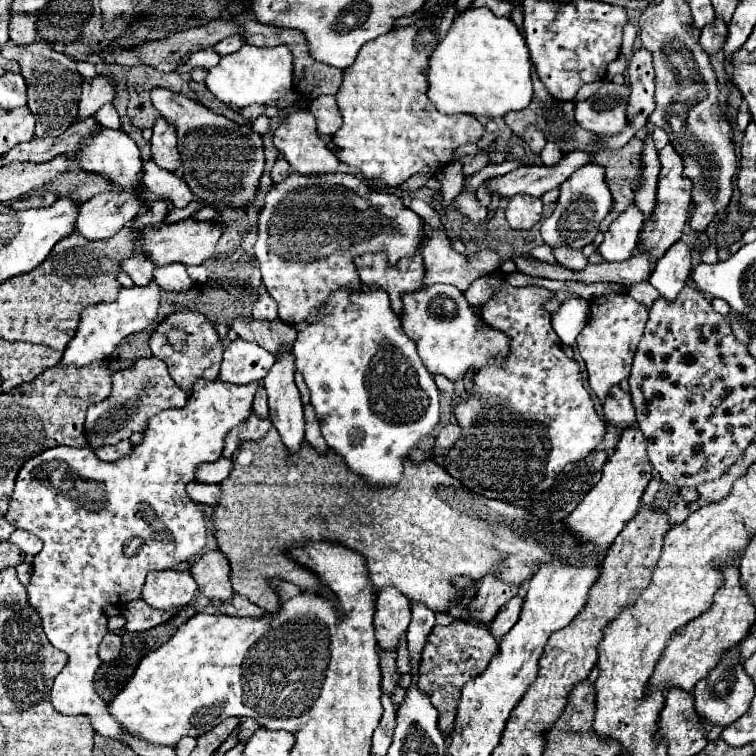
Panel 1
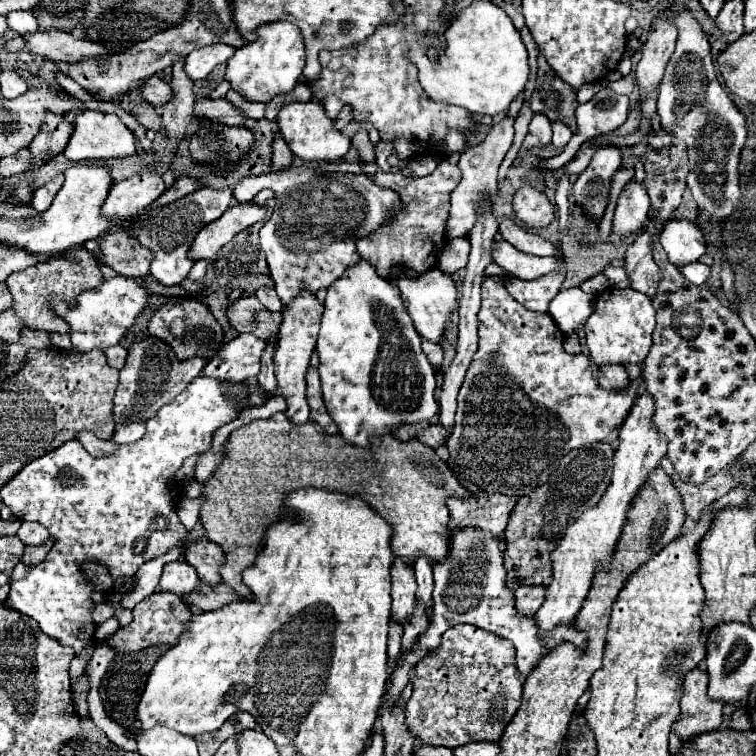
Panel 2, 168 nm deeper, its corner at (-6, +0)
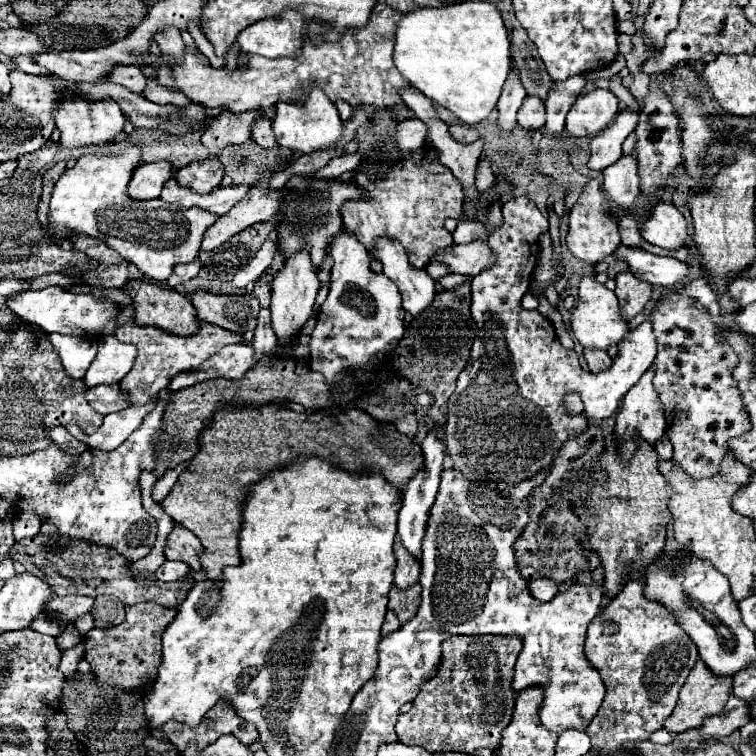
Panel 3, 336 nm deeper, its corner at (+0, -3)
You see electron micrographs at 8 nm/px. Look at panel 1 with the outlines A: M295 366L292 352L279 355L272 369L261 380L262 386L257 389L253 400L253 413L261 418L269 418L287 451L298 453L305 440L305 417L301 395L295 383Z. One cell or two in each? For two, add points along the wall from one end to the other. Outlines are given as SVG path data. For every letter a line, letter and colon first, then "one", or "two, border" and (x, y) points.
A: two, border (262, 385), (266, 392), (269, 417)

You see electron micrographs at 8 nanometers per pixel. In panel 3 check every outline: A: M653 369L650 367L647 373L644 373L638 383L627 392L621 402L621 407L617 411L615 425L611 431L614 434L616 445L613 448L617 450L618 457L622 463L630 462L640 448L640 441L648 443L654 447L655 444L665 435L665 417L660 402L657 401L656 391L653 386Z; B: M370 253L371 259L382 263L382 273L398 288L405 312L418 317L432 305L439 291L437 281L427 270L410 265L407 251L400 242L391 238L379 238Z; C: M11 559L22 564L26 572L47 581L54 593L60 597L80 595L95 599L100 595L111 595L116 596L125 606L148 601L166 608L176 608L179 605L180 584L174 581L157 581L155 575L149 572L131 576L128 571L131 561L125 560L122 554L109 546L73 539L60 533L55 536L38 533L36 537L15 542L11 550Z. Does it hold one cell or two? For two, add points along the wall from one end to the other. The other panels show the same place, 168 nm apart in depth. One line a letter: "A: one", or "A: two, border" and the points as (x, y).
A: one
B: one
C: one

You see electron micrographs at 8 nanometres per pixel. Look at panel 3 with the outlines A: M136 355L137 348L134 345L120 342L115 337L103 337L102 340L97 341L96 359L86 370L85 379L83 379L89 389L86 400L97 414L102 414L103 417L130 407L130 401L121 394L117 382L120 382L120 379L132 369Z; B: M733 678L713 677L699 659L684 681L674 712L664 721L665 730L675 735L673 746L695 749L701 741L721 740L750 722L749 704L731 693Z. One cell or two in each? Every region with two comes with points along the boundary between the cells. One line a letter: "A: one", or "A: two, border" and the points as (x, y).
A: two, border (116, 384), (99, 384), (89, 389)
B: two, border (731, 693), (717, 714), (708, 716), (697, 727), (675, 735)

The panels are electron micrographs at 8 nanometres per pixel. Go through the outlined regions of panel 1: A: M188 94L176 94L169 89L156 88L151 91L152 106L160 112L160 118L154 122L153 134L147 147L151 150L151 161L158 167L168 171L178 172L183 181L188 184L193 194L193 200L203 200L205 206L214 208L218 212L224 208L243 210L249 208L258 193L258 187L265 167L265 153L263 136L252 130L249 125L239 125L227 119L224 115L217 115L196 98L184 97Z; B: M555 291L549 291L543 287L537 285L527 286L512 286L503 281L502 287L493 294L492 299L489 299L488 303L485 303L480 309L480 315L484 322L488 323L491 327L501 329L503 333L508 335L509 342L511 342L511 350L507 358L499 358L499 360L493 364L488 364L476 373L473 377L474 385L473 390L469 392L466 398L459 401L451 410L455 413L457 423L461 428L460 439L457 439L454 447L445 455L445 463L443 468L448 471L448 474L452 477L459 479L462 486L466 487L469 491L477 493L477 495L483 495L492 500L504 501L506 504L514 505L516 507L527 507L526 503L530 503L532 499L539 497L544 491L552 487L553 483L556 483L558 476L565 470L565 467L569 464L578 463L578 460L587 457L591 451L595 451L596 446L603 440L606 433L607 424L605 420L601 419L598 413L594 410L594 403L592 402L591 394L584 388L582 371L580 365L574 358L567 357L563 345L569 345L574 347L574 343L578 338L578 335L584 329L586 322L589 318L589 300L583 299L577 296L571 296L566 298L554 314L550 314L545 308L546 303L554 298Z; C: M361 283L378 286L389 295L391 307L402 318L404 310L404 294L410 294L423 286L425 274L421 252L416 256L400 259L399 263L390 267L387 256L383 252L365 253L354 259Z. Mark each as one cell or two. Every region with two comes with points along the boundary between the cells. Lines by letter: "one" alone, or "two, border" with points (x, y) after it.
A: two, border (160, 116), (170, 123), (175, 130), (176, 146), (181, 160), (179, 171)
B: two, border (551, 315), (552, 329), (563, 344)
C: one

